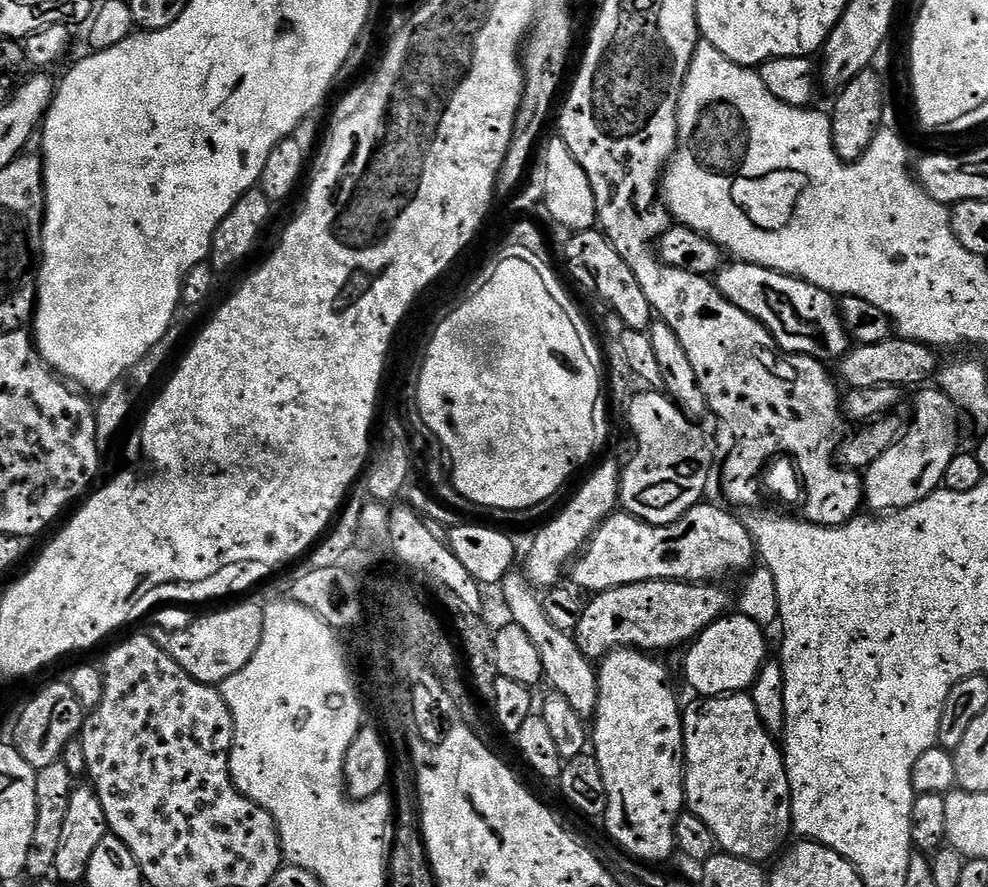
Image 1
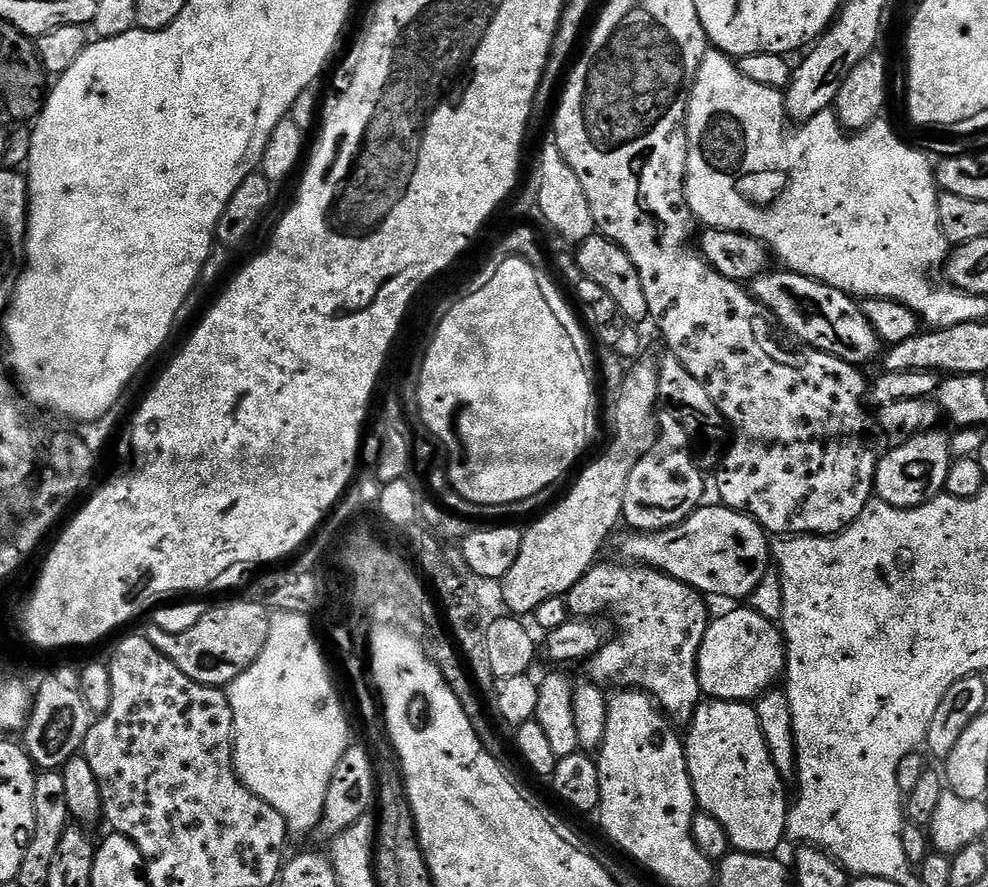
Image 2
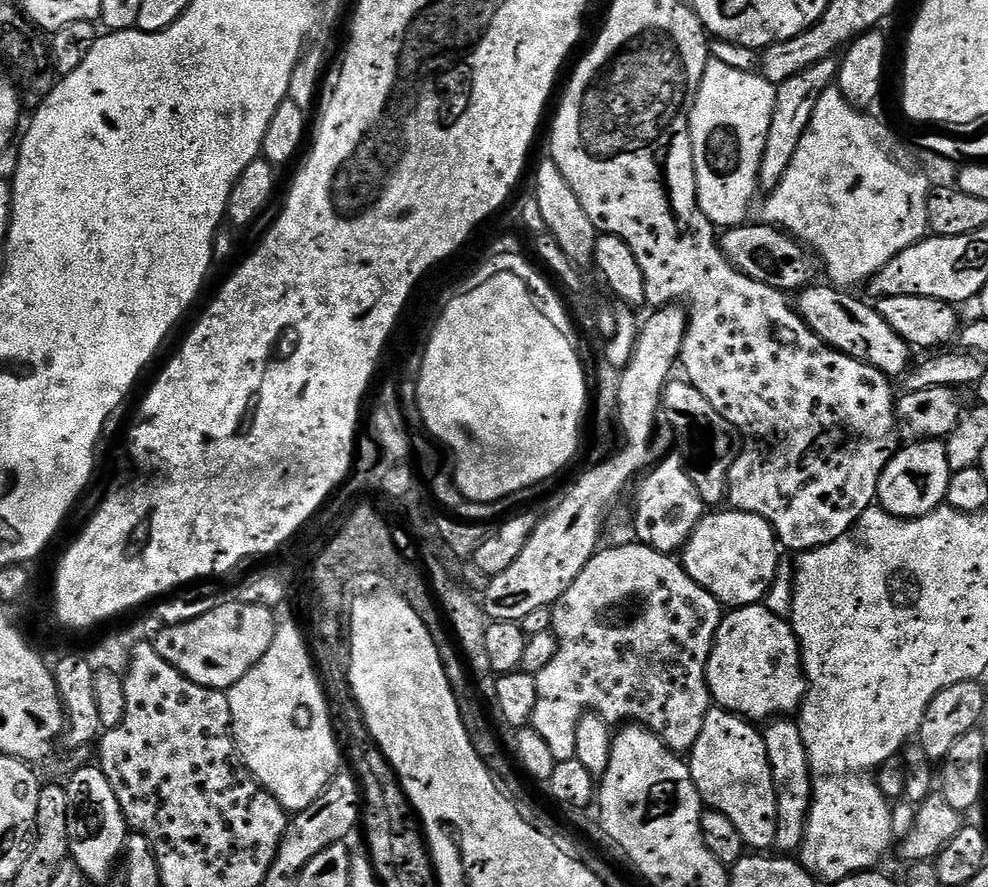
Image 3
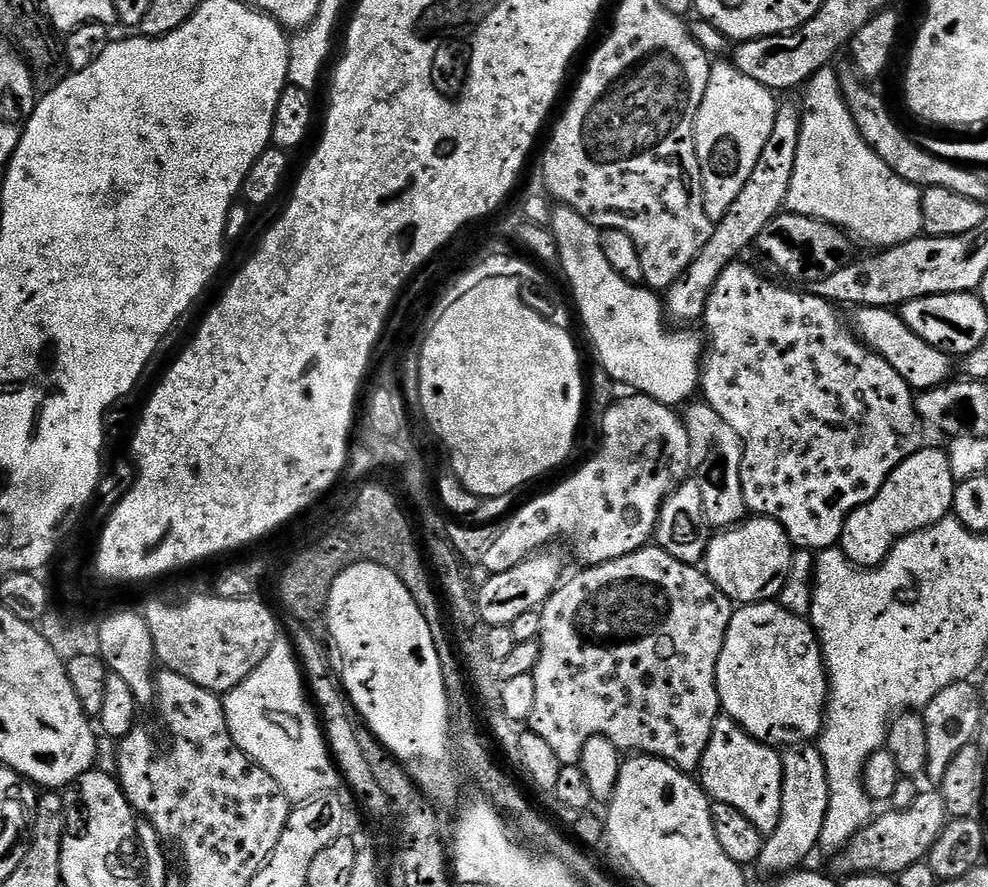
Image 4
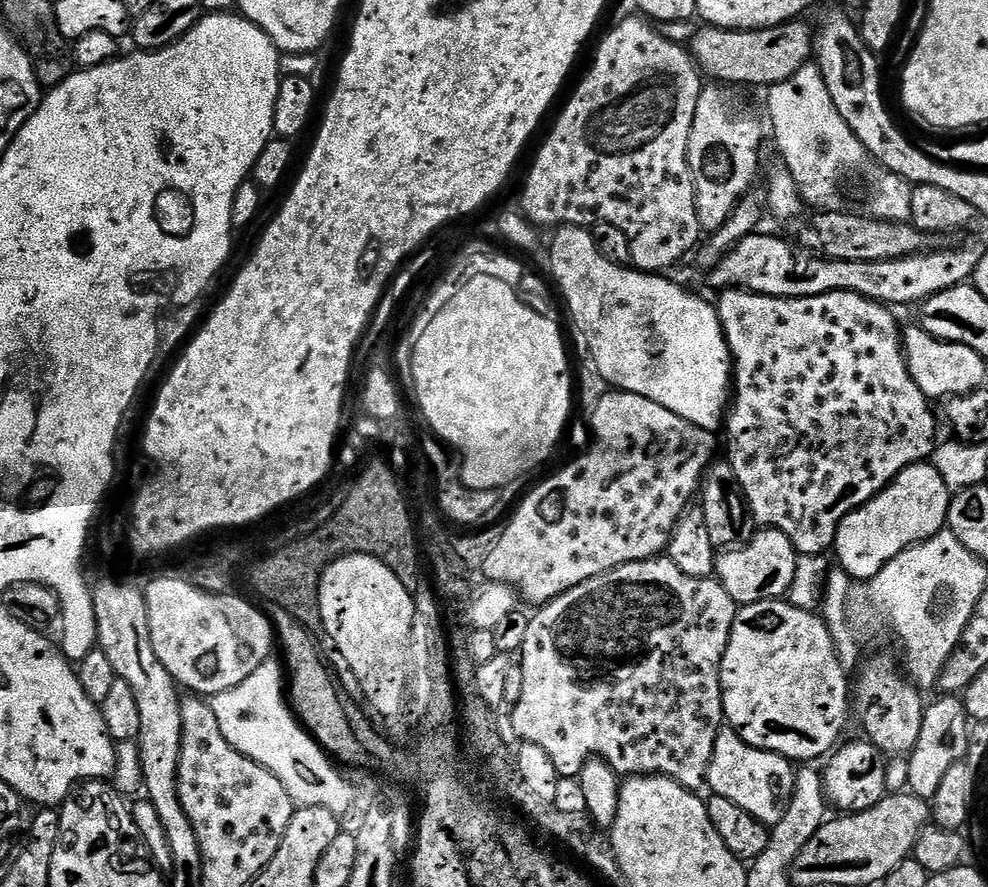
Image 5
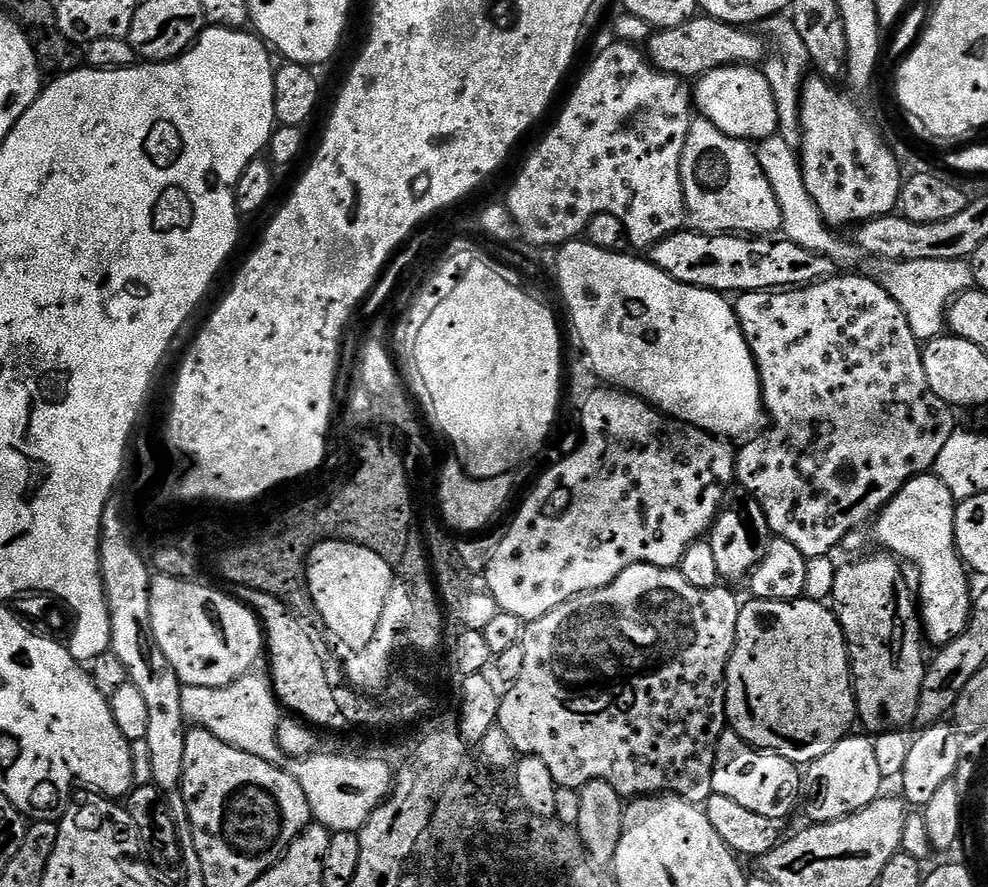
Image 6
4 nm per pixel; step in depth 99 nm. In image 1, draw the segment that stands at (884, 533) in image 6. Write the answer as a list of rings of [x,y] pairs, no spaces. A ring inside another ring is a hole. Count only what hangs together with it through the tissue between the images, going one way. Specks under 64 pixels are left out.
[[[924,386],[916,393],[916,417],[907,425],[900,441],[882,458],[878,458],[863,473],[864,499],[869,509],[880,514],[887,514],[897,508],[914,506],[922,498],[936,491],[944,483],[946,466],[950,466],[950,458],[958,451],[956,439],[960,436],[960,420],[958,409],[947,391],[931,386]]]

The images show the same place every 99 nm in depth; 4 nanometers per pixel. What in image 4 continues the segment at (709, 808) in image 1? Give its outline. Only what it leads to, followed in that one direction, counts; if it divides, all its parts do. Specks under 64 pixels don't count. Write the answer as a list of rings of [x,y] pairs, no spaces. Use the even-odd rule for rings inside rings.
[[[721,715],[714,722],[710,742],[704,751],[704,757],[698,769],[698,783],[717,804],[734,806],[738,814],[746,814],[750,822],[762,833],[772,832],[778,827],[778,818],[782,814],[782,762],[781,753],[771,744],[755,740],[750,733],[729,716]]]

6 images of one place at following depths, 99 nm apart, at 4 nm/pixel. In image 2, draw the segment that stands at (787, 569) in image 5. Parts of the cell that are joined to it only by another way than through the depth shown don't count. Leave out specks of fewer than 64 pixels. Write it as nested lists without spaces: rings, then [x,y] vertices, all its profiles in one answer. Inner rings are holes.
[[[701,506],[681,524],[661,532],[633,531],[620,544],[621,561],[655,568],[695,588],[705,597],[725,596],[732,602],[748,598],[770,567],[770,536],[753,516],[732,508]]]

